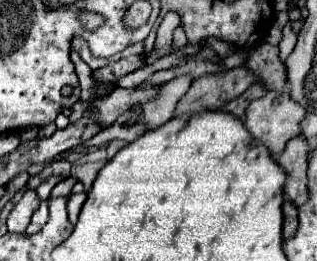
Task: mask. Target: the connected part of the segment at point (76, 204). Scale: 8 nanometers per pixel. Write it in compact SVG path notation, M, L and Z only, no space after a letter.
M79 193L79 195L71 195L71 197L69 197L67 213L69 213L69 221L71 221L73 225L77 223L77 217L79 217L79 211L81 211L85 199L87 199L87 193Z

